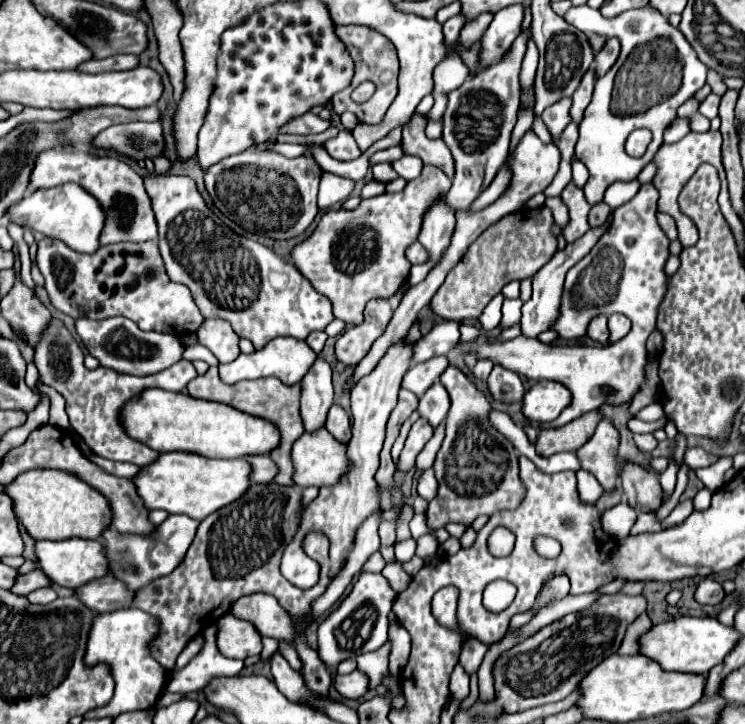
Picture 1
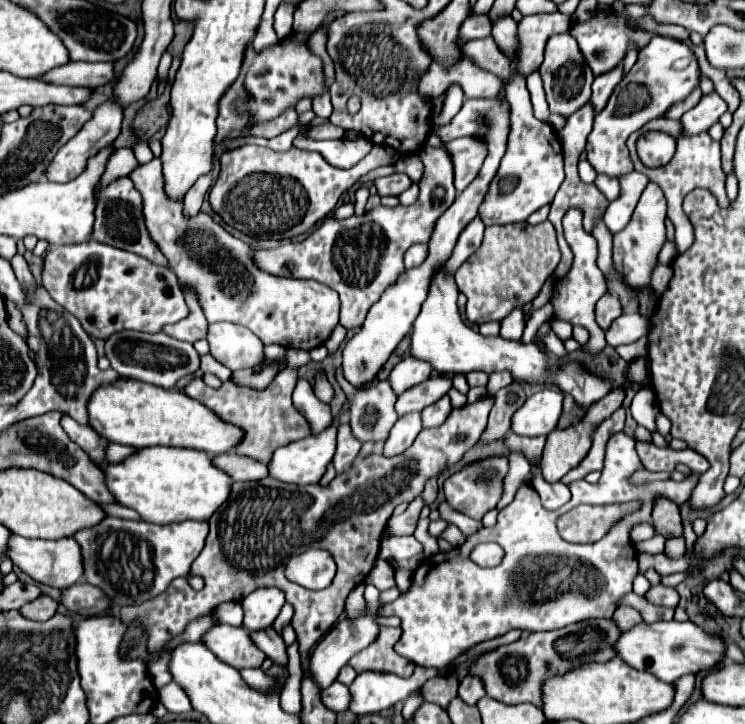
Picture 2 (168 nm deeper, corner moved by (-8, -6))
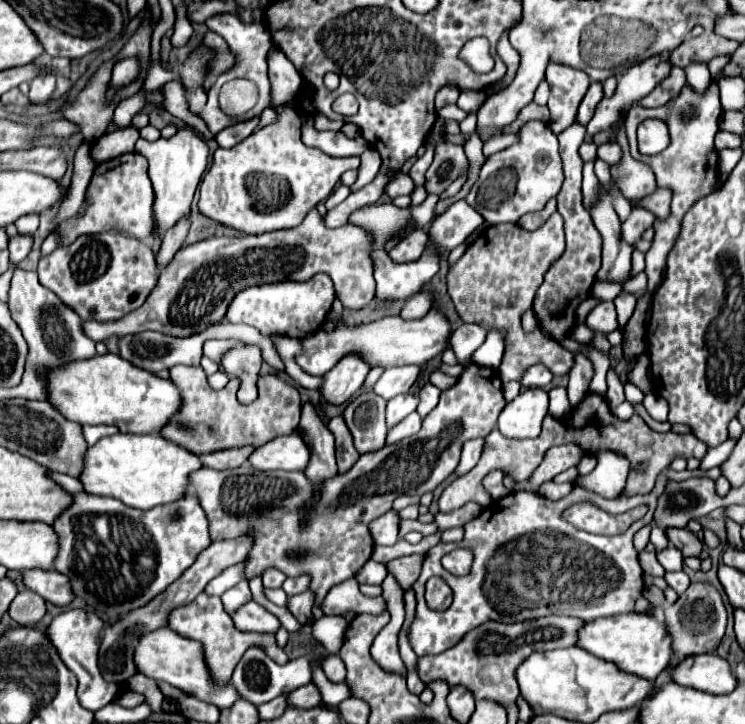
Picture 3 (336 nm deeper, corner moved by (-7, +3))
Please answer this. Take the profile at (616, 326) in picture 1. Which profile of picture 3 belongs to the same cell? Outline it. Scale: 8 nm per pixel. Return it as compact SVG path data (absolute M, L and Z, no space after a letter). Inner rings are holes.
M601 302L597 308L589 312L585 318L585 324L593 331L608 334L618 329L617 312L613 302Z

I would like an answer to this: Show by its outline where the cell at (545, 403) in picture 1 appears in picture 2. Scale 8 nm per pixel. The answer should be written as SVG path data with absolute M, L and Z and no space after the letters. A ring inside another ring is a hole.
M542 389L526 399L526 403L512 417L512 431L516 435L548 435L556 429L556 423L562 415L564 395L556 389Z

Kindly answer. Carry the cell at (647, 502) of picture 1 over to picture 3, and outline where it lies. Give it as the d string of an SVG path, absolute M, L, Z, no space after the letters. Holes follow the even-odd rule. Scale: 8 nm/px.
M683 528L683 530L667 530L667 538L669 538L669 542L671 542L685 558L687 558L687 556L699 558L703 544L701 544L701 540L699 540L693 532L689 532L687 528Z

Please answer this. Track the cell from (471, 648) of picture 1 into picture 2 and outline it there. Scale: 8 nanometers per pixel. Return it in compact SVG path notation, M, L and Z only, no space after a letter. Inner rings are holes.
M472 675L472 677L462 679L460 689L458 689L458 695L460 695L468 705L476 705L476 701L486 695L482 679L480 679L478 675Z

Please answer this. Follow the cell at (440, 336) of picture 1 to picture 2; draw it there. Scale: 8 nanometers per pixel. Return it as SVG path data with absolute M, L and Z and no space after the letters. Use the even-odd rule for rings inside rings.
M406 357L402 359L390 373L390 385L396 393L406 391L408 387L426 381L432 375L432 365L428 361L416 359L416 357Z

